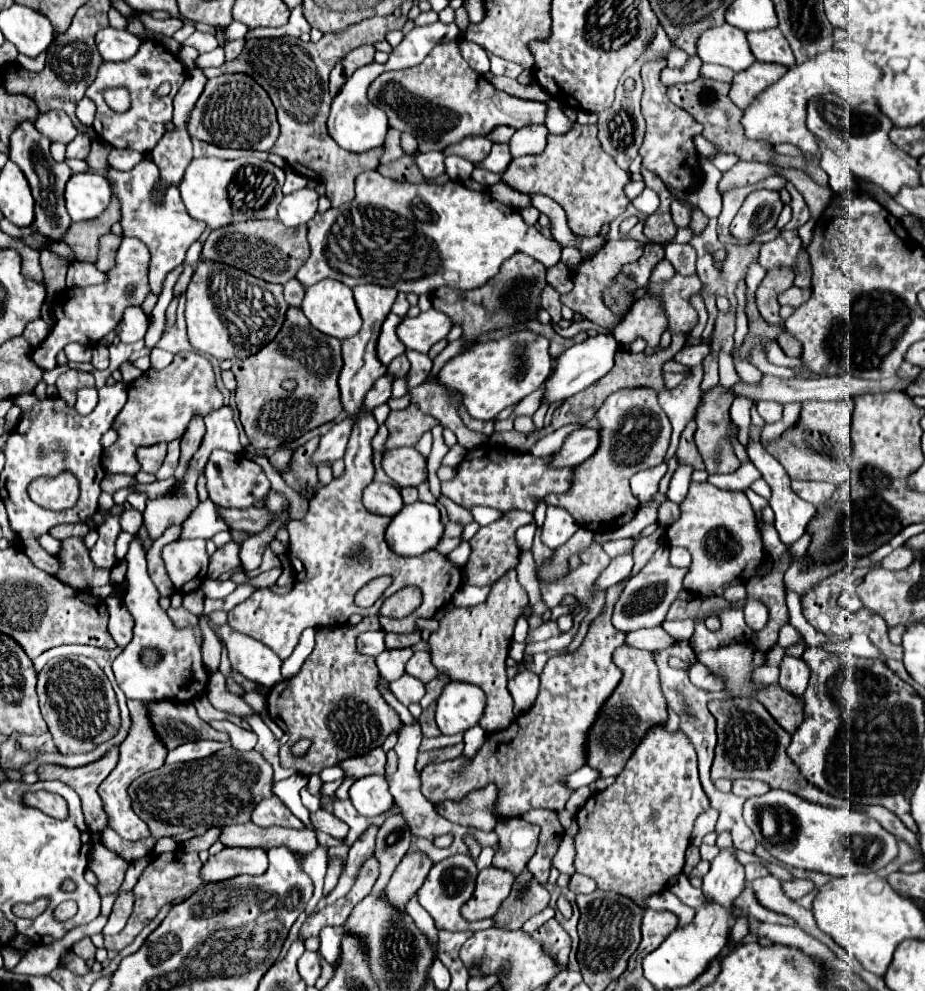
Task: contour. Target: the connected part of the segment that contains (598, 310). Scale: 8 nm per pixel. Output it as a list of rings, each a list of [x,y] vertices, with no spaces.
[[[620,239],[620,241],[608,241],[604,245],[604,249],[588,259],[588,261],[582,261],[580,269],[576,269],[576,273],[572,275],[572,281],[574,281],[574,289],[566,295],[562,295],[562,303],[566,307],[570,307],[572,311],[578,311],[582,313],[588,321],[600,325],[602,329],[606,329],[610,335],[614,333],[614,329],[620,325],[622,317],[616,315],[606,303],[604,303],[604,289],[608,289],[612,283],[614,283],[614,277],[622,271],[624,265],[628,263],[634,263],[638,261],[638,257],[642,255],[644,251],[644,243],[638,243],[634,239]]]

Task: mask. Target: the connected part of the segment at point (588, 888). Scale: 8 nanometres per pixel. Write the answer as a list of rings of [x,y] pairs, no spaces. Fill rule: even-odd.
[[[576,872],[570,877],[568,889],[574,893],[592,893],[596,889],[596,881]]]

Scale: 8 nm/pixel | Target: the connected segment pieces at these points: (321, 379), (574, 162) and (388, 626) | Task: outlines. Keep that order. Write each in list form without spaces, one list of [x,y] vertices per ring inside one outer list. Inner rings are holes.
[[[288,307],[286,321],[276,339],[256,355],[236,359],[232,365],[232,373],[238,381],[236,405],[250,443],[256,449],[276,449],[296,441],[306,431],[336,419],[342,413],[338,389],[340,369],[340,341],[318,333],[300,307]],[[286,379],[296,381],[292,391],[282,387]]]
[[[574,123],[572,131],[566,135],[550,135],[544,153],[512,159],[502,173],[502,183],[512,189],[520,193],[540,193],[554,199],[566,211],[568,225],[576,235],[596,235],[602,225],[626,211],[630,199],[624,197],[622,187],[628,181],[628,173],[602,149],[598,127],[580,123]]]
[[[362,415],[348,441],[344,455],[346,471],[332,479],[332,483],[320,487],[310,499],[308,513],[286,525],[290,533],[290,563],[294,569],[294,587],[288,595],[272,595],[268,589],[256,589],[246,601],[228,611],[228,625],[240,633],[246,633],[262,643],[266,643],[282,661],[288,659],[300,641],[306,627],[340,627],[348,621],[352,613],[378,615],[380,605],[386,597],[396,593],[406,585],[416,585],[422,589],[424,601],[412,615],[404,619],[378,617],[384,631],[392,633],[414,633],[420,631],[416,619],[432,619],[434,613],[452,601],[452,595],[462,585],[462,567],[452,563],[448,555],[438,551],[428,551],[420,557],[400,557],[396,555],[386,539],[386,527],[392,521],[384,515],[374,515],[362,505],[362,493],[374,479],[372,463],[372,437],[378,433],[378,425],[372,415]],[[380,575],[392,575],[392,585],[386,593],[370,607],[356,607],[354,595],[370,579]]]

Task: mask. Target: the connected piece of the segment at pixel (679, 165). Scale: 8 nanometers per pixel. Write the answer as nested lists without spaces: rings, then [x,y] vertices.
[[[656,61],[656,63],[648,63],[642,69],[642,79],[644,79],[644,97],[642,97],[642,115],[646,119],[646,137],[644,143],[640,147],[640,155],[642,155],[642,167],[656,173],[666,185],[686,191],[692,181],[700,181],[702,179],[702,171],[700,165],[696,163],[694,157],[698,157],[692,137],[702,133],[702,125],[684,109],[676,107],[670,103],[670,99],[666,97],[666,87],[660,81],[660,71],[666,67],[666,61]]]

